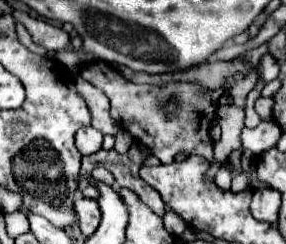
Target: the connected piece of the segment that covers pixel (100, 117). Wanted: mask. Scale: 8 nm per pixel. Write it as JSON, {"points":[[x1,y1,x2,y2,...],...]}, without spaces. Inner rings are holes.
{"points":[[76,76,74,79,78,94,86,100,90,114,92,114,92,126,96,126,102,134,116,134,120,126,110,118,110,102,107,96,104,96,98,88,82,80,82,76]]}

